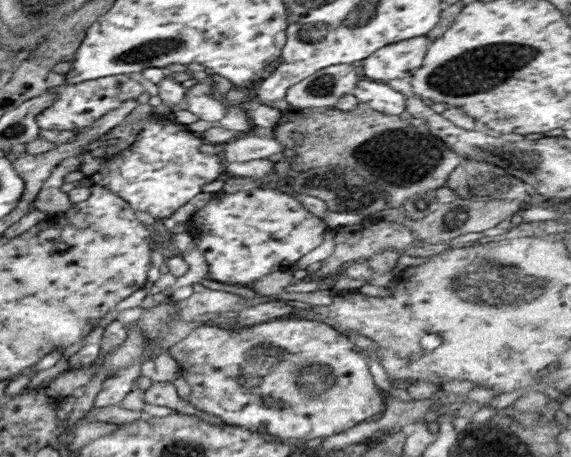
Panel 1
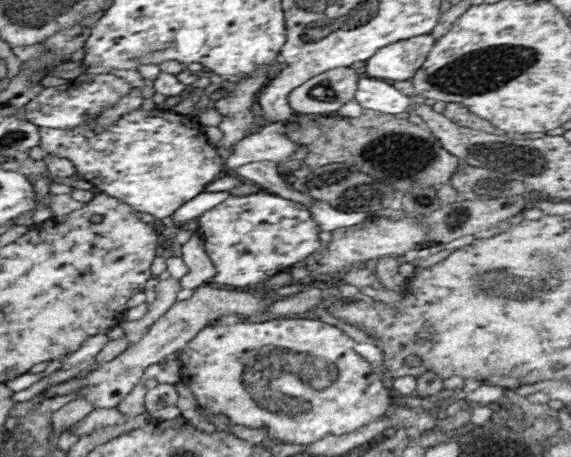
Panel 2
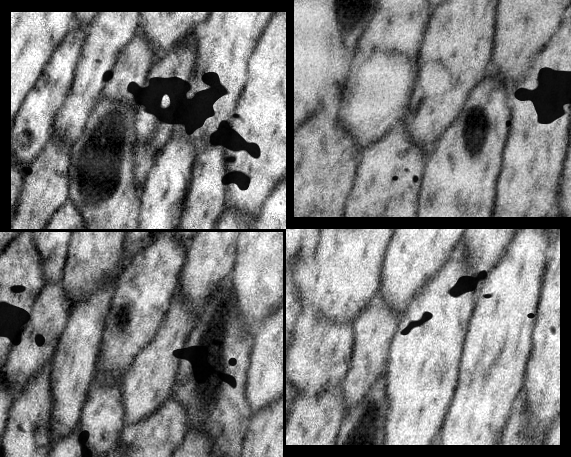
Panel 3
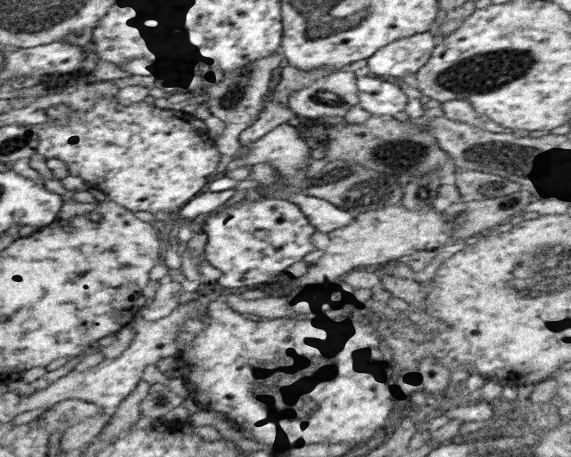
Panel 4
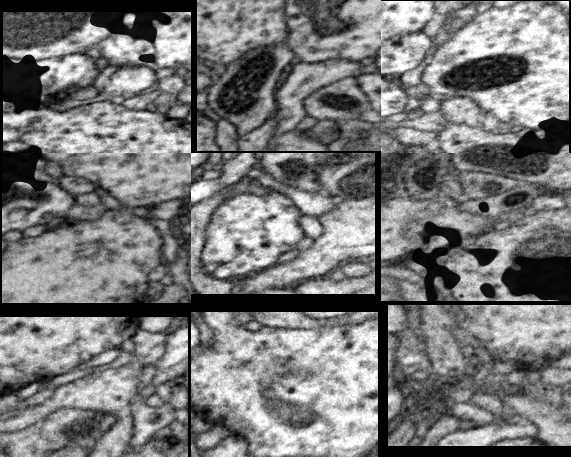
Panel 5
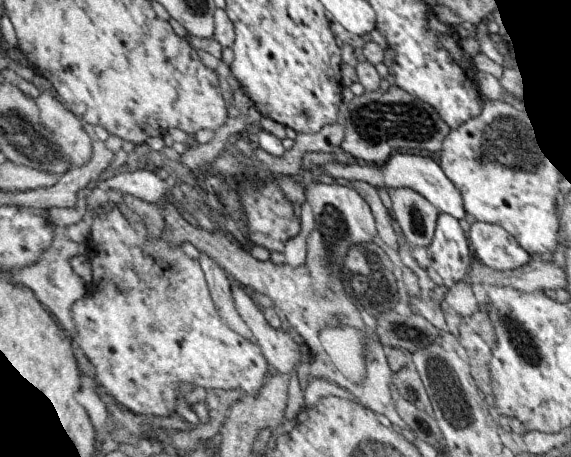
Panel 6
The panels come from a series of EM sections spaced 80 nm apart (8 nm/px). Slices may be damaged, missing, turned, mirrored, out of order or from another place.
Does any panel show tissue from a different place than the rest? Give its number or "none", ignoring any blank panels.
3

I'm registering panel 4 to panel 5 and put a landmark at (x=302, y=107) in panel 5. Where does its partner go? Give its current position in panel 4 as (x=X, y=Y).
(x=295, y=109)

